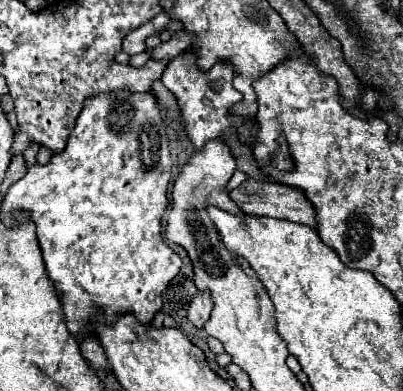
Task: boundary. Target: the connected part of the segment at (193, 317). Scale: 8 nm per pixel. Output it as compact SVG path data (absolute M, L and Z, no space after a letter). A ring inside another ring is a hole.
M202 290L202 292L198 292L198 294L194 296L194 300L192 300L190 308L188 308L188 320L190 320L194 326L202 328L202 326L206 324L206 320L210 318L212 310L214 310L212 294L210 294L208 290Z

